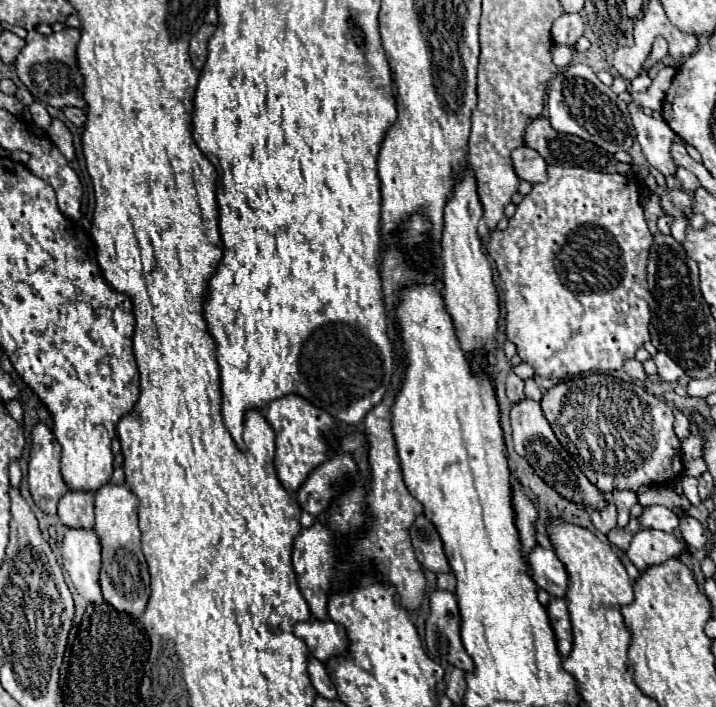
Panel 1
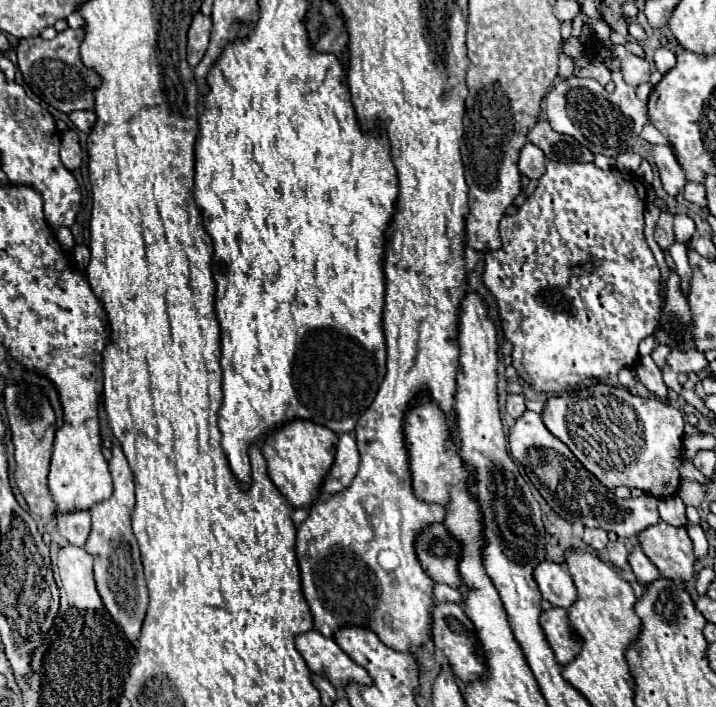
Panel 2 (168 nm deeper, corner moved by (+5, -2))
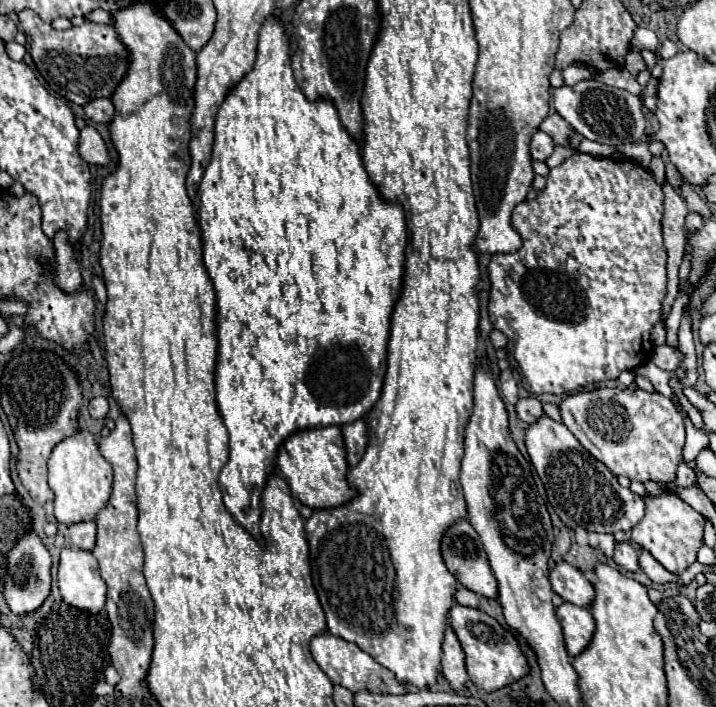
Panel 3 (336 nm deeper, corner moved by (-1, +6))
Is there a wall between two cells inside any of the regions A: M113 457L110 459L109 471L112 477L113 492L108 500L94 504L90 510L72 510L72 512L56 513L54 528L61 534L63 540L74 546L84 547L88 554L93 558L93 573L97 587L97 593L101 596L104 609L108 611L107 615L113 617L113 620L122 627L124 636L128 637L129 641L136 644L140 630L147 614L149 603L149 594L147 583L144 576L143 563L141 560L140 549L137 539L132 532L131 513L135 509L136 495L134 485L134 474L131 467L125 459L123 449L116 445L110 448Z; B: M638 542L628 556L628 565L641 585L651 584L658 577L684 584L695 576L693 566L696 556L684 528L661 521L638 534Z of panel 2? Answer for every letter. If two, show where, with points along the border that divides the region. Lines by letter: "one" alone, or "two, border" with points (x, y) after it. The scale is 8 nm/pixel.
A: two, border (89, 510), (91, 525), (86, 541), (83, 544), (84, 546)
B: two, border (639, 542), (642, 550), (652, 561), (660, 576)

